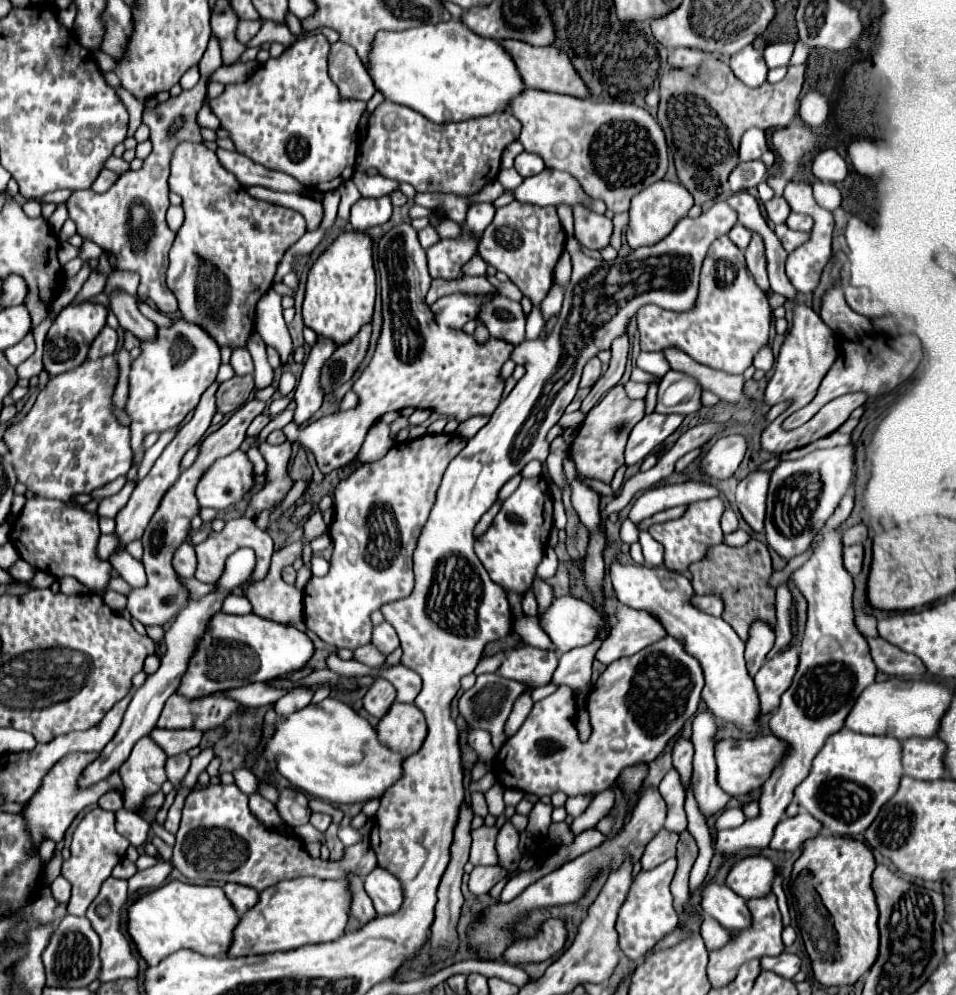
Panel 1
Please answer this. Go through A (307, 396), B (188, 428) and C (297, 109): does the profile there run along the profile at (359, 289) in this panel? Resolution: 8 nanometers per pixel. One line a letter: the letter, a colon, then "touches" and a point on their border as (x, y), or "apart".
A: touches (329, 338)
B: apart
C: apart

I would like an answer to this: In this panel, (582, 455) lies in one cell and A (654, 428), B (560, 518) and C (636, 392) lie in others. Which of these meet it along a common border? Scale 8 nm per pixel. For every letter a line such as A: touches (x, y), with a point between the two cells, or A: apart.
A: touches (629, 435)
B: apart
C: touches (630, 396)

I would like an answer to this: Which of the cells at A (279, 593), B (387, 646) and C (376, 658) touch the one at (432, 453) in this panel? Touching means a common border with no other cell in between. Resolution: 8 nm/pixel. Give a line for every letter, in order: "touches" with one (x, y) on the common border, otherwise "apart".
A: touches (302, 606)
B: touches (371, 633)
C: touches (362, 645)

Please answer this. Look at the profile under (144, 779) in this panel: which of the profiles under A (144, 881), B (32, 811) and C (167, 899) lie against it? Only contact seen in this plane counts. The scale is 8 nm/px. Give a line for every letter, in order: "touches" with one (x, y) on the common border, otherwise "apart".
A: apart
B: touches (121, 783)
C: apart

